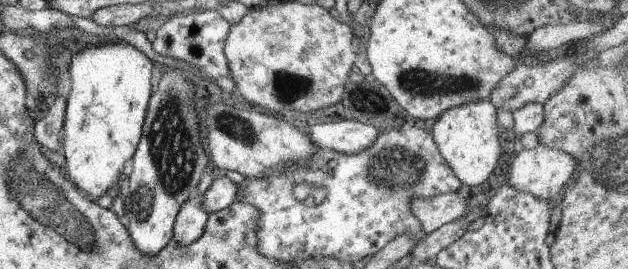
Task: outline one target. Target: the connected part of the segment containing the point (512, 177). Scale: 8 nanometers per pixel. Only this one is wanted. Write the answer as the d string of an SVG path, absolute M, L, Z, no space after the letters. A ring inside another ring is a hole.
M538 142L534 149L523 149L512 158L507 174L509 183L506 184L540 199L555 200L555 196L572 176L576 166L576 160L567 151L541 146L541 142Z

